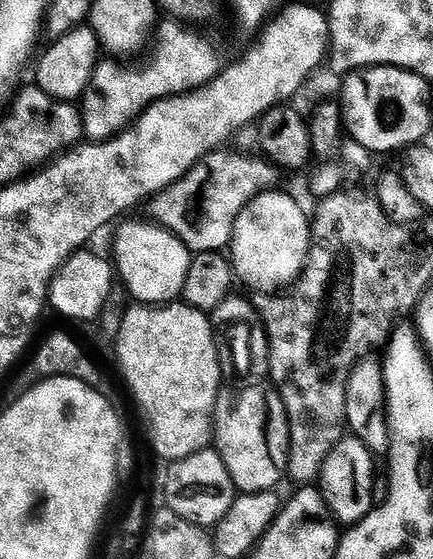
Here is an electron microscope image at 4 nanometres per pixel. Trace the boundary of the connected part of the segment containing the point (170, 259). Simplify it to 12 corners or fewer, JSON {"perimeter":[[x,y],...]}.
{"perimeter":[[148,222],[118,232],[116,272],[142,306],[177,301],[191,251]]}

